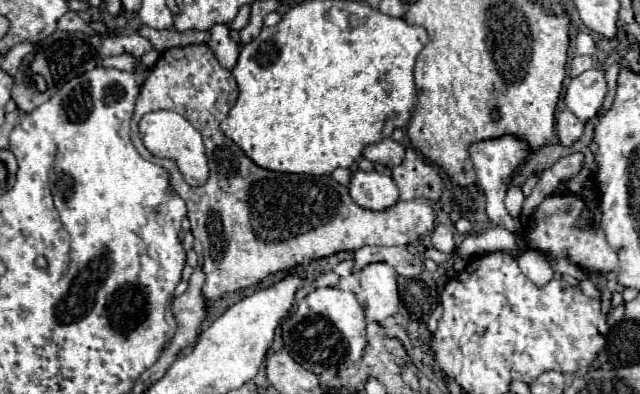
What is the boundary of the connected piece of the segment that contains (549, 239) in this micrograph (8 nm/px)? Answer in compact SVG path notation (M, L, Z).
M550 195L542 201L534 215L534 223L526 225L526 239L532 249L538 249L542 253L552 253L552 255L564 255L572 263L582 265L586 269L598 271L598 273L608 273L614 271L618 265L618 255L610 249L606 243L606 237L600 231L594 231L592 227L582 231L576 227L576 221L580 217L580 211L584 209L584 203L576 195Z

